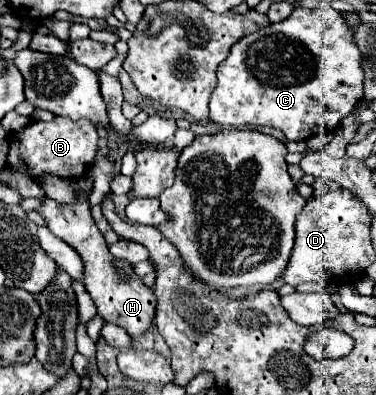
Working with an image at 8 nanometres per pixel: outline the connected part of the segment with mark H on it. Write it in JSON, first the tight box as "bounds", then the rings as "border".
{"bounds":[39,176,157,338],"border":[[[89,176],[73,180],[73,184],[79,188],[79,198],[77,202],[73,202],[71,206],[63,206],[57,204],[51,198],[45,198],[45,204],[39,208],[39,212],[45,216],[47,220],[47,228],[59,236],[61,240],[65,240],[69,246],[73,246],[79,256],[85,262],[85,278],[83,284],[87,288],[87,292],[91,294],[97,312],[111,324],[121,326],[131,338],[139,338],[143,336],[155,318],[155,308],[157,308],[157,298],[153,294],[151,288],[147,288],[139,276],[135,276],[135,270],[129,262],[125,260],[115,260],[109,254],[109,248],[105,244],[105,238],[101,236],[99,228],[95,226],[91,212],[89,212],[89,192],[93,186],[93,180]]]}

